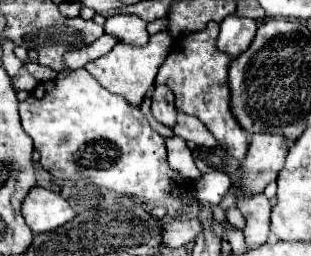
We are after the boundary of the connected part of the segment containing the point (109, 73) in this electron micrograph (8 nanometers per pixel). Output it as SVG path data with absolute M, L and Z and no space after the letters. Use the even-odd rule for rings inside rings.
M169 32L153 34L145 46L129 46L125 42L119 42L109 54L89 62L85 66L85 70L89 70L89 74L93 74L93 78L97 78L97 82L103 88L107 88L113 94L121 94L133 106L139 106L145 92L155 84L157 70L159 70L161 62L167 58L171 46L173 46L173 36Z

